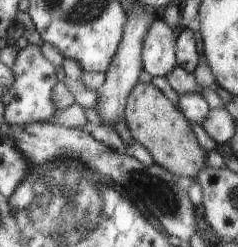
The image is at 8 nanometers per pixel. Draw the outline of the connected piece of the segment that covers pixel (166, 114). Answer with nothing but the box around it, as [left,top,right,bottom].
[123,82,213,178]

